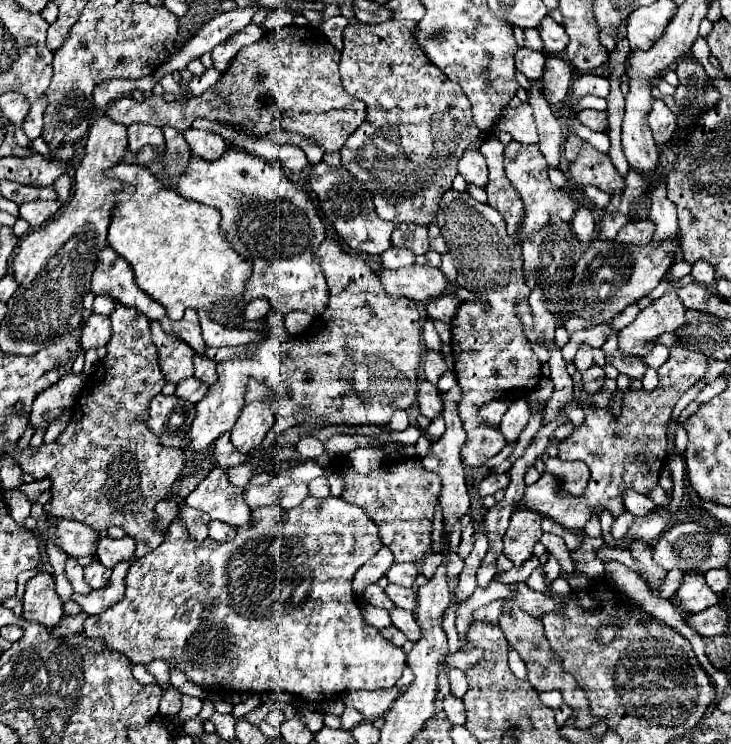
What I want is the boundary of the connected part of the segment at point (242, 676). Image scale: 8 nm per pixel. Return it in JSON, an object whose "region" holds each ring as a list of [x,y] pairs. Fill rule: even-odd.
{"region":[[[306,496],[304,502],[296,508],[284,510],[278,504],[270,504],[264,508],[252,510],[252,520],[248,528],[236,528],[236,536],[228,542],[216,542],[216,540],[194,540],[188,536],[188,530],[182,520],[174,520],[166,528],[164,542],[150,554],[136,558],[130,566],[130,572],[126,576],[126,594],[124,600],[104,610],[104,614],[88,616],[84,623],[84,634],[88,638],[102,638],[106,648],[112,648],[124,656],[128,656],[134,664],[148,664],[152,660],[174,660],[178,668],[186,674],[186,678],[194,684],[198,684],[204,690],[236,690],[236,692],[268,692],[268,690],[282,690],[288,694],[302,696],[306,702],[318,702],[318,700],[330,700],[336,694],[348,692],[348,690],[378,690],[378,688],[392,688],[396,680],[402,676],[402,670],[406,668],[406,652],[404,648],[396,648],[392,642],[384,640],[380,632],[372,626],[368,626],[362,620],[360,606],[352,594],[352,578],[354,572],[370,560],[378,550],[382,548],[378,538],[378,528],[368,520],[366,512],[362,508],[356,508],[342,498],[326,496],[326,498],[314,498]]]}

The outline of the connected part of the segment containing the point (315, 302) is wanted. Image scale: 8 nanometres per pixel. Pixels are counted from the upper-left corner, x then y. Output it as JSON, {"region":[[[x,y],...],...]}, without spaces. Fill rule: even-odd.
{"region":[[[142,148],[136,154],[126,150],[122,160],[148,168],[158,182],[176,188],[180,196],[210,204],[222,212],[220,228],[226,240],[240,258],[252,262],[252,276],[246,280],[240,306],[246,306],[254,298],[268,298],[270,306],[282,314],[300,310],[320,316],[320,312],[324,312],[328,304],[328,284],[320,262],[316,260],[316,250],[320,248],[326,230],[308,194],[304,194],[280,166],[276,168],[276,164],[272,166],[258,156],[238,150],[226,150],[214,162],[192,154],[186,170],[178,176],[172,176],[166,170],[166,152],[160,154],[154,148]]]}

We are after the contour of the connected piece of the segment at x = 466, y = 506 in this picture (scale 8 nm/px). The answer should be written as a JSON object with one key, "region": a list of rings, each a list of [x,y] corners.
{"region":[[[448,390],[444,394],[444,422],[446,422],[446,432],[442,434],[442,438],[438,442],[434,442],[431,445],[428,456],[424,456],[420,462],[426,470],[430,472],[436,472],[440,478],[442,478],[442,490],[440,490],[440,506],[442,506],[442,512],[444,512],[444,524],[446,524],[446,530],[448,530],[448,536],[458,536],[460,532],[460,516],[468,514],[470,510],[470,494],[468,492],[468,486],[466,486],[466,470],[464,470],[464,464],[462,464],[462,458],[460,458],[460,448],[464,446],[464,440],[466,440],[466,432],[464,432],[464,426],[458,412],[456,412],[456,392]]]}

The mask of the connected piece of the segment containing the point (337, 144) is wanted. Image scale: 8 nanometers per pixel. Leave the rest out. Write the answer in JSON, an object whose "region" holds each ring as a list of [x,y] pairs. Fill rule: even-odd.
{"region":[[[282,28],[276,32],[264,34],[252,46],[240,48],[238,54],[232,58],[228,70],[222,72],[220,80],[212,88],[208,88],[204,94],[190,96],[188,102],[184,100],[164,102],[162,96],[156,96],[156,94],[144,98],[142,102],[124,96],[110,102],[104,108],[104,116],[124,126],[130,126],[132,122],[142,122],[142,124],[152,124],[152,126],[172,126],[172,128],[178,128],[180,132],[190,128],[196,118],[206,118],[210,122],[232,126],[234,130],[250,136],[252,140],[270,138],[276,132],[276,128],[282,126],[286,132],[300,134],[302,138],[322,146],[326,154],[332,154],[344,148],[348,136],[360,126],[360,122],[364,122],[364,116],[366,116],[364,104],[356,100],[354,96],[348,96],[348,92],[344,92],[344,86],[338,74],[338,62],[340,62],[340,50],[336,50],[322,34],[310,36],[298,42],[290,34],[290,28]]]}

